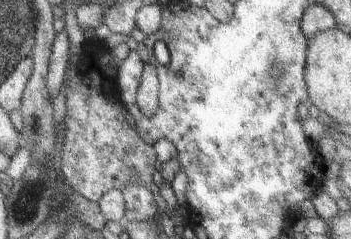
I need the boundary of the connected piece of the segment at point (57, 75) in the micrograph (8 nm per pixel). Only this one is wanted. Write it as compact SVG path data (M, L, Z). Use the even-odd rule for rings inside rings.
M60 30L54 35L51 42L50 56L48 60L48 70L44 76L46 92L48 92L48 102L52 100L62 87L65 78L65 70L68 62L68 36L66 31Z

